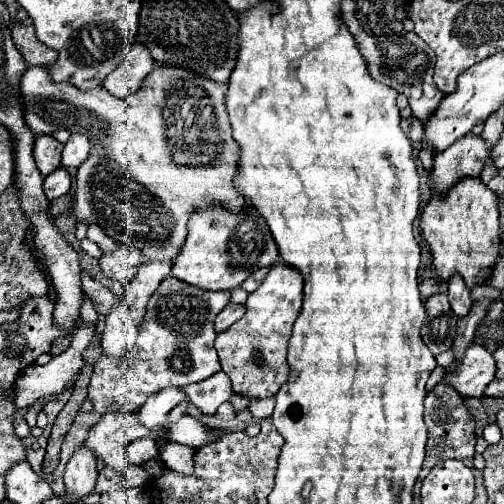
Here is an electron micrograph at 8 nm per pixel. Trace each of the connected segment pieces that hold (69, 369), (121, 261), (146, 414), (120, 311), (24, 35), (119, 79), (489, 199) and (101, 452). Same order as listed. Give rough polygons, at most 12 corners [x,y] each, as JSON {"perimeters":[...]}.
{"perimeters":[[[79,321],[65,353],[15,381],[19,409],[63,393],[83,367],[93,323]],[[119,245],[101,253],[99,267],[107,277],[127,285],[145,257],[139,249]],[[181,387],[157,391],[143,403],[139,421],[149,431],[187,393]],[[117,295],[101,347],[121,357],[133,347],[137,323]],[[25,19],[13,27],[13,43],[27,65],[51,67],[57,51],[43,45]],[[141,43],[103,81],[117,97],[131,97],[153,69]],[[479,177],[419,217],[441,279],[467,287],[501,253],[499,199]],[[135,411],[107,413],[85,445],[107,467],[127,465],[127,445],[145,437]]]}

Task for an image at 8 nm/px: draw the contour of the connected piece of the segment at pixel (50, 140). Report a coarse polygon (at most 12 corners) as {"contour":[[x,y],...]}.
{"contour":[[35,135],[33,159],[43,177],[61,167],[63,143]]}

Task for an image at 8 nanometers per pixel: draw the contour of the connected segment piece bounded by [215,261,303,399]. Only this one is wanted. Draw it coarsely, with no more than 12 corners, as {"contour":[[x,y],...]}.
{"contour":[[283,261],[217,335],[235,393],[257,399],[287,381],[287,345],[303,275]]}

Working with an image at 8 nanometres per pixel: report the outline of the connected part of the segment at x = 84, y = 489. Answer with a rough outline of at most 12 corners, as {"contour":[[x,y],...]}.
{"contour":[[83,447],[65,467],[67,501],[95,487],[97,459]]}

